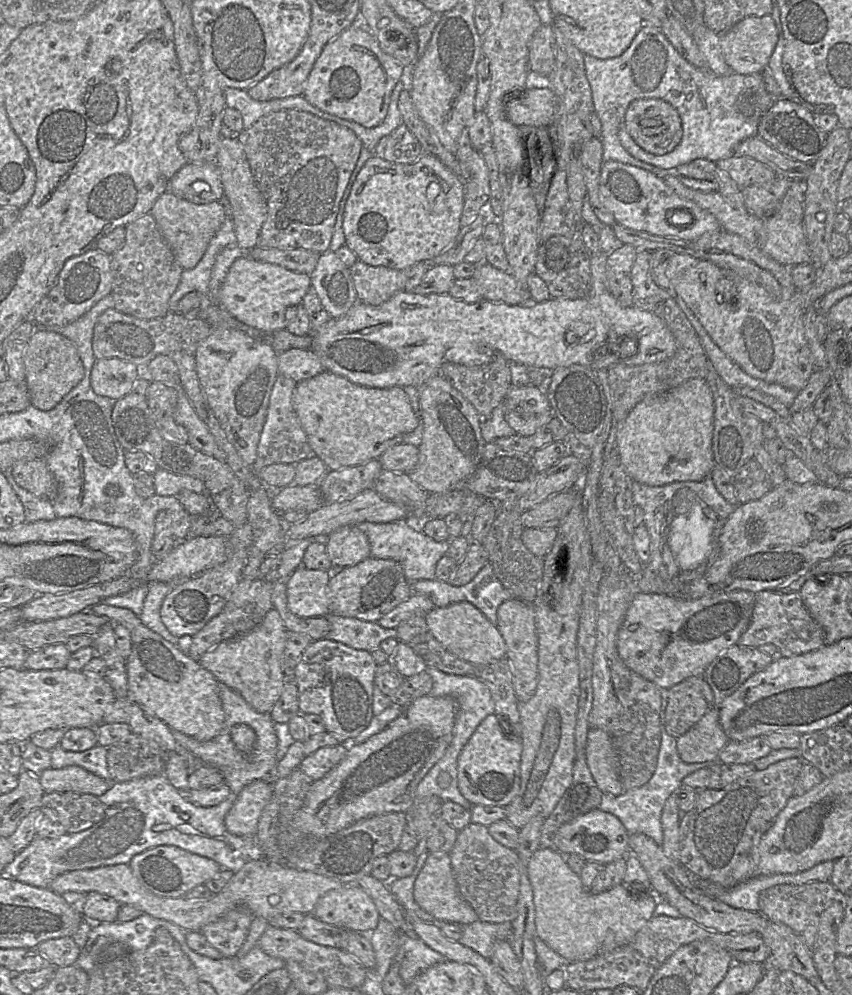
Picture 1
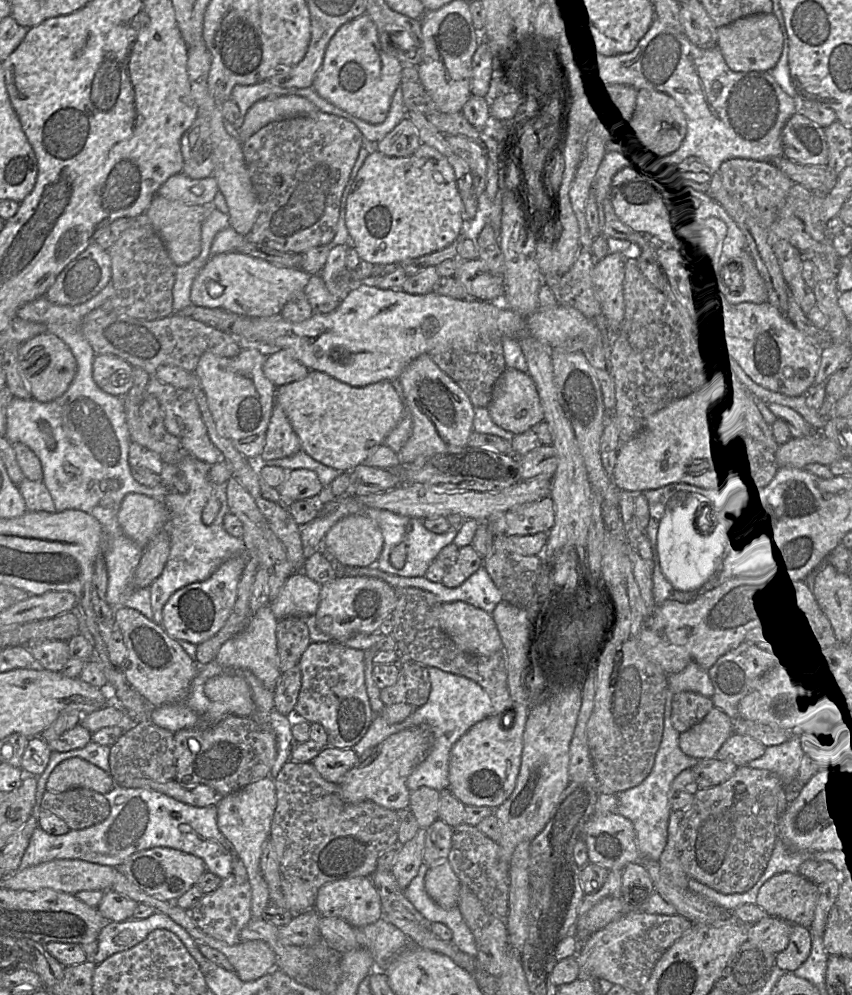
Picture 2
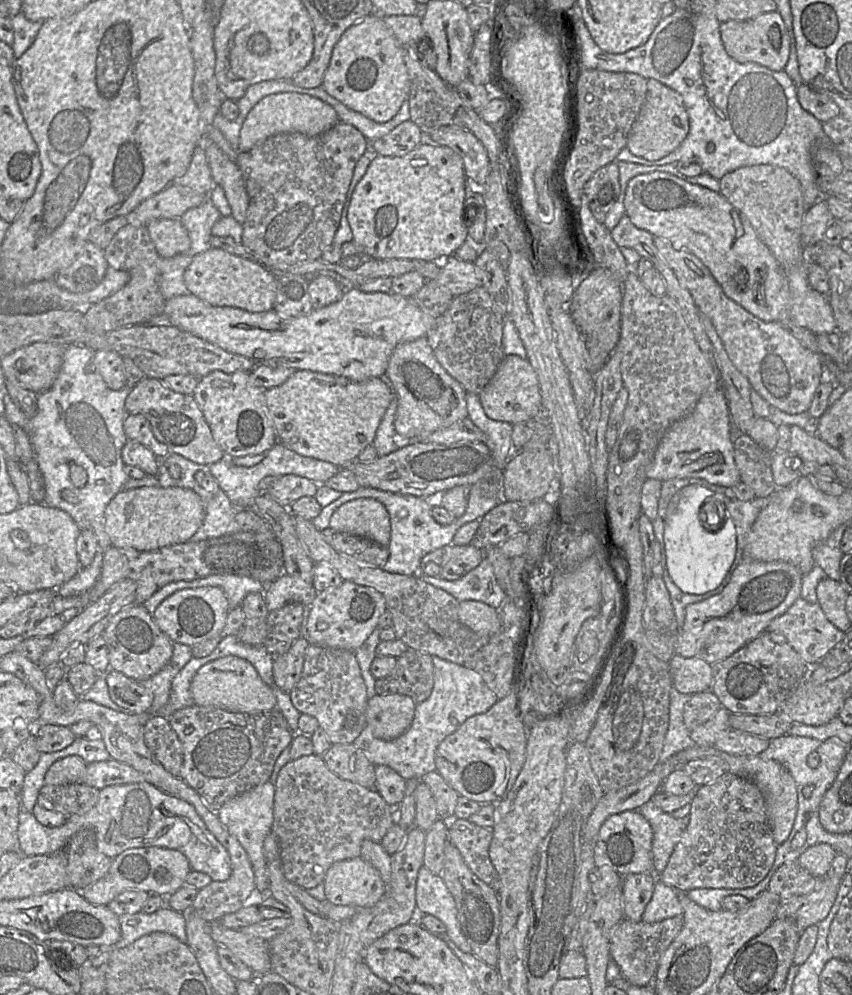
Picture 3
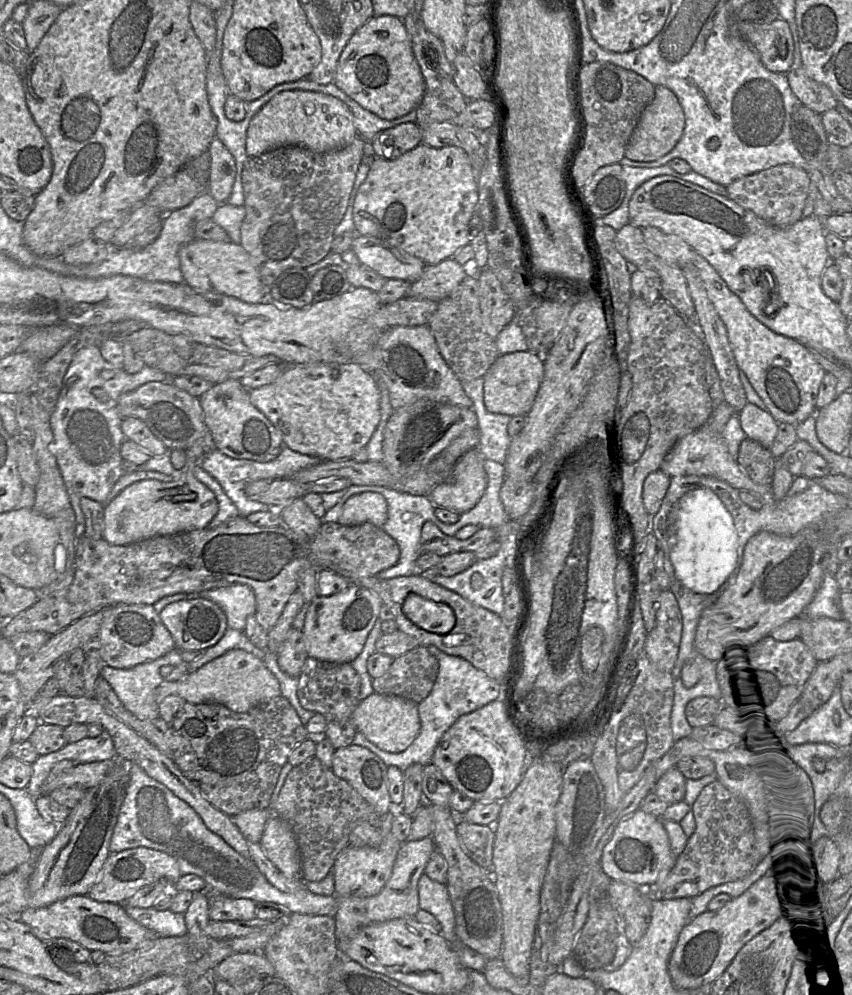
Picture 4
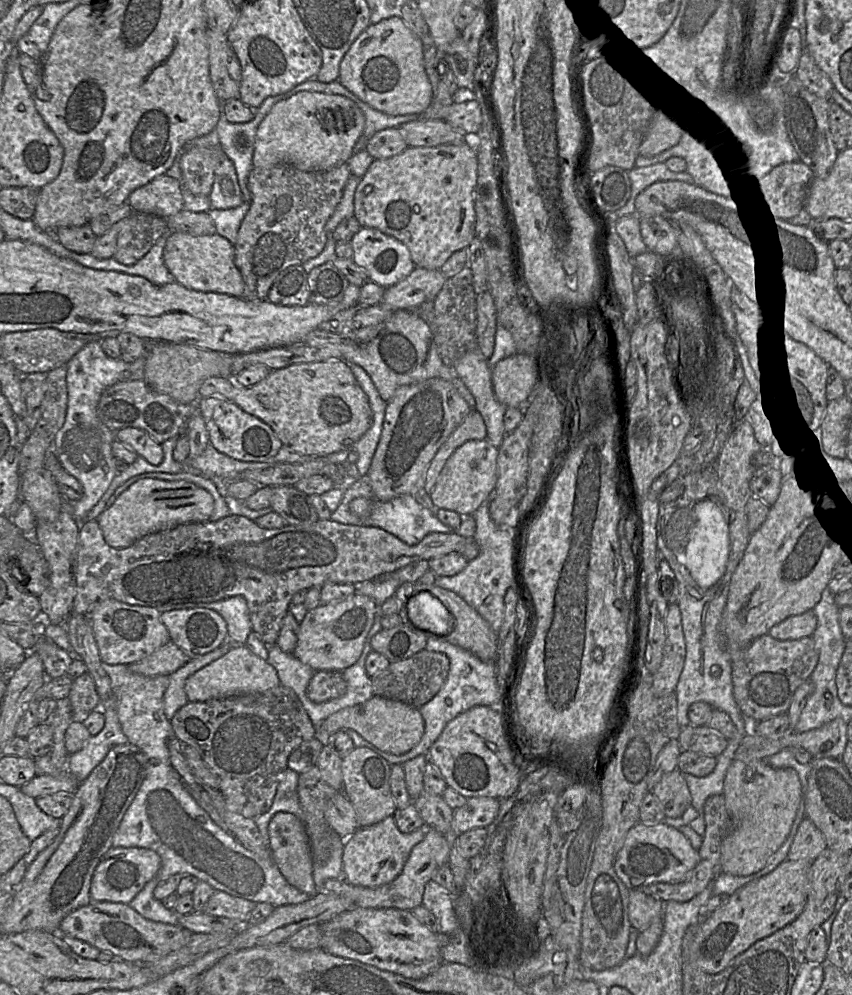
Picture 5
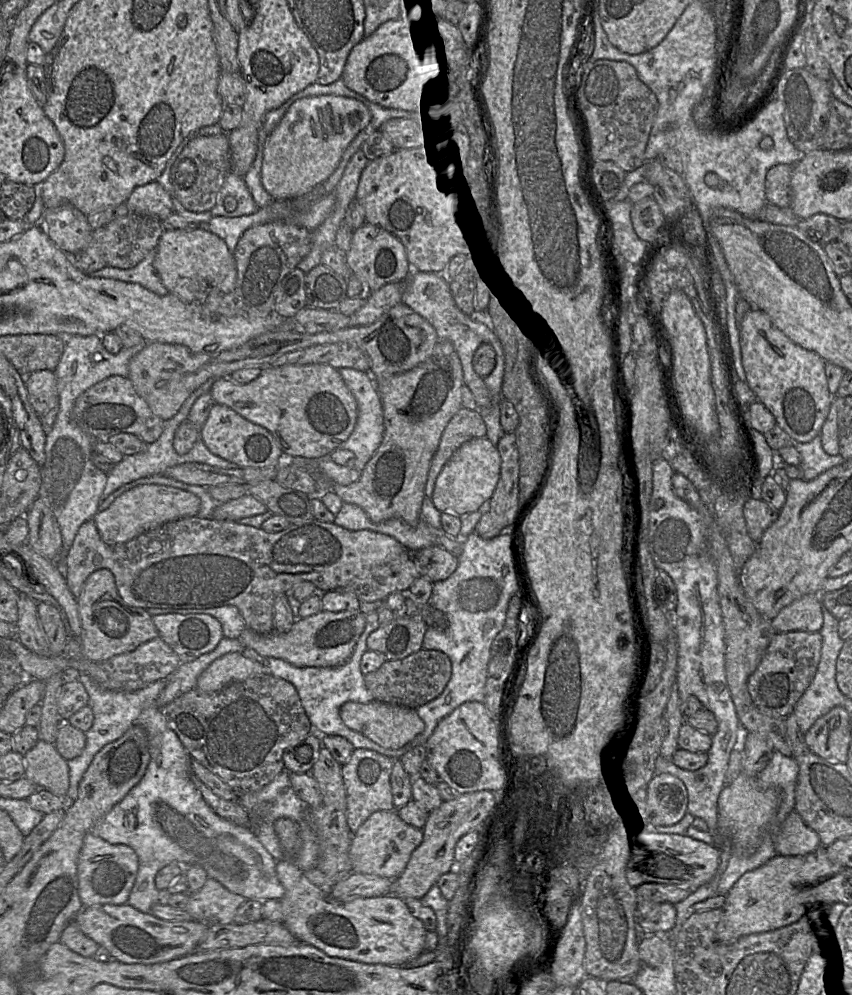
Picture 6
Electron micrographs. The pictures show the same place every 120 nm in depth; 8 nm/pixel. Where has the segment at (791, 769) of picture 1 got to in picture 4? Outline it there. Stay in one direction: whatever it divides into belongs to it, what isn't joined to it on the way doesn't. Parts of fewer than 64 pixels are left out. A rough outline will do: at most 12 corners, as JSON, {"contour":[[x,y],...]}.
{"contour":[[719,780],[651,900],[693,898],[762,861],[745,802]]}

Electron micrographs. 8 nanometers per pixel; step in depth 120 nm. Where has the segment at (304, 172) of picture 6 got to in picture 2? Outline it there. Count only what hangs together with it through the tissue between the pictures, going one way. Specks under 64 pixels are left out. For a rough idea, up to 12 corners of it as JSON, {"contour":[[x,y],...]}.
{"contour":[[298,95],[259,100],[238,131],[243,144],[271,122],[319,110]]}

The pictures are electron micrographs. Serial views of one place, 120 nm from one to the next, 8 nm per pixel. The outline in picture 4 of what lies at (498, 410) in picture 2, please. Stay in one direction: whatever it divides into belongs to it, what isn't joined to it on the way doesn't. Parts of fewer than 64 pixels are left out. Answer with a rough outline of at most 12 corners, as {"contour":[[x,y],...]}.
{"contour":[[499,355],[484,375],[491,413],[526,416],[543,356]]}

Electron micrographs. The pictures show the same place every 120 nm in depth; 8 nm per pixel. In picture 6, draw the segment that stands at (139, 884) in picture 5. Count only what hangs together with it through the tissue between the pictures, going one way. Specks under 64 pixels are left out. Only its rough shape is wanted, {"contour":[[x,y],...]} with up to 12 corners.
{"contour":[[93,830],[77,867],[84,907],[127,903],[133,848]]}

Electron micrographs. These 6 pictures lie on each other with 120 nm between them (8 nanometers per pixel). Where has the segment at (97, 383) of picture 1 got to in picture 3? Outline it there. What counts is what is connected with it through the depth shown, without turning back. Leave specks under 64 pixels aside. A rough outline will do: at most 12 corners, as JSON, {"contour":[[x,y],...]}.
{"contour":[[95,351],[92,366],[111,390],[127,385],[123,358]]}

